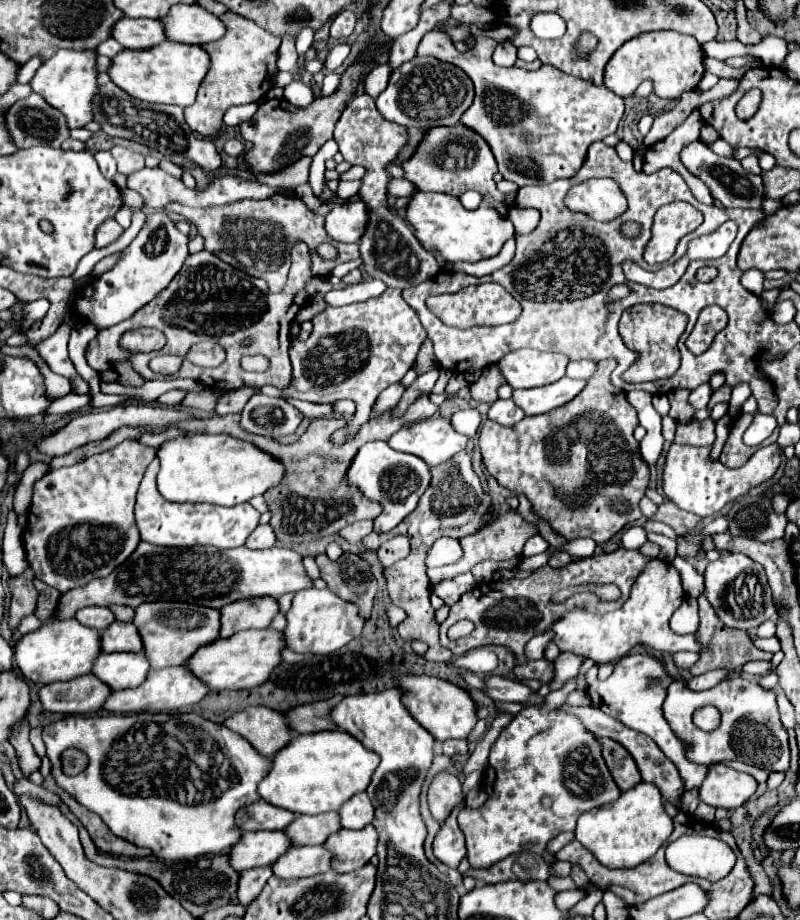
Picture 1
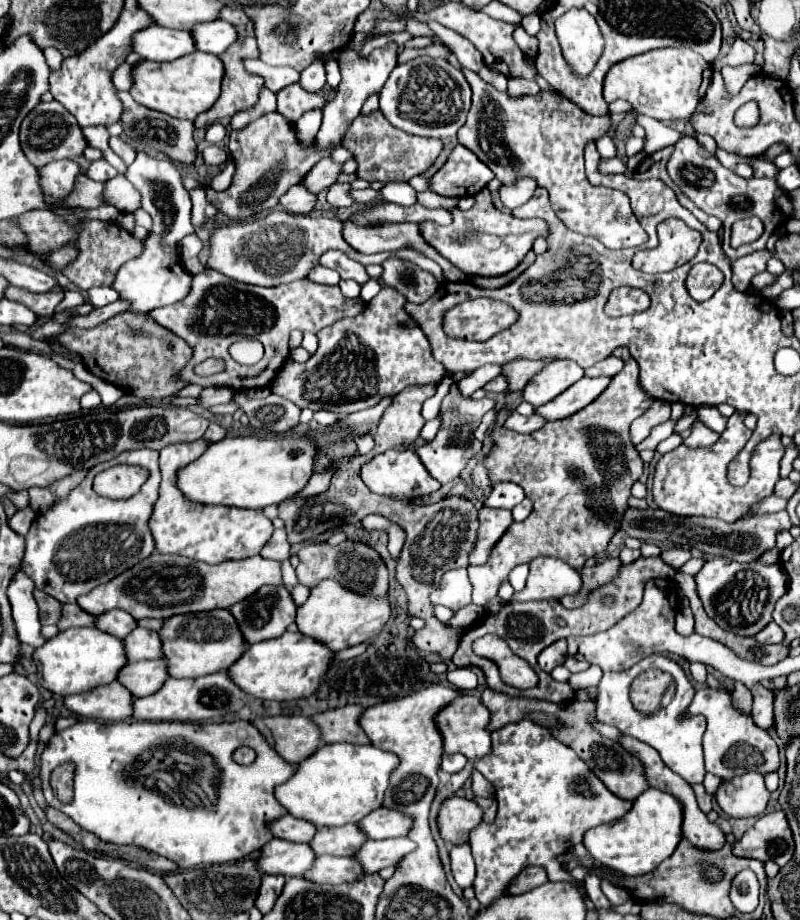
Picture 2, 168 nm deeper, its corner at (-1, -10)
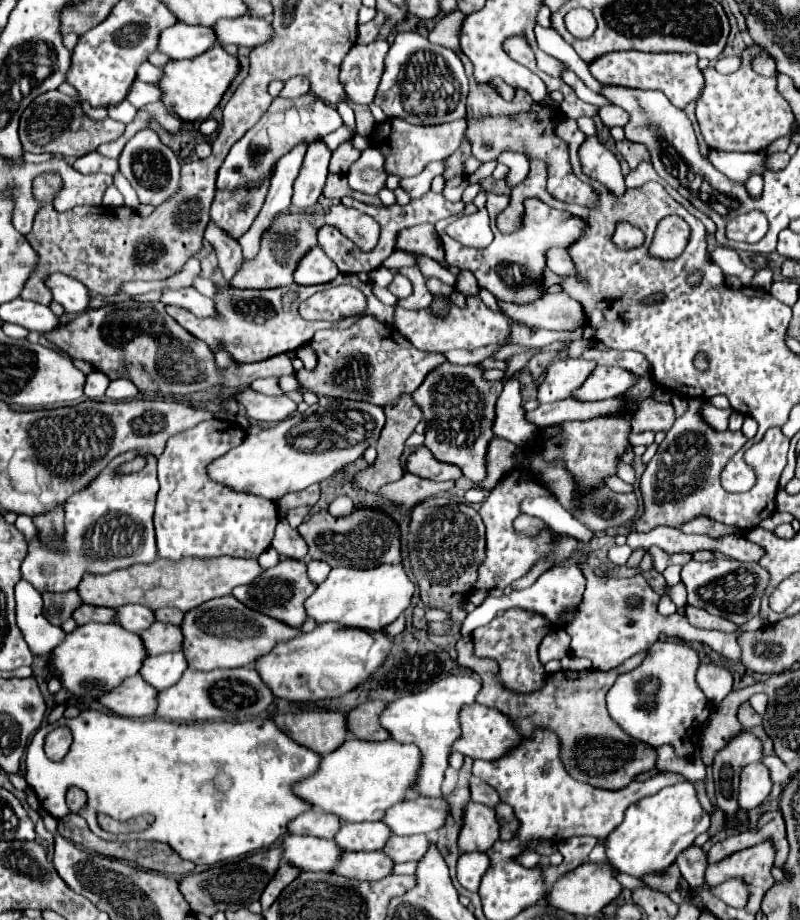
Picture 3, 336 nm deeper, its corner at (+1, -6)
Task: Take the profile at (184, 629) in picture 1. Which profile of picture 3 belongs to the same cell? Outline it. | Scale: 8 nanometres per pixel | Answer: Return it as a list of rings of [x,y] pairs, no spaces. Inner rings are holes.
[[[234,596],[214,598],[194,610],[188,610],[180,628],[184,634],[182,652],[186,656],[188,666],[204,672],[214,668],[238,668],[252,664],[254,658],[270,652],[276,642],[300,634],[300,630],[296,628],[290,628],[270,616],[246,608]]]

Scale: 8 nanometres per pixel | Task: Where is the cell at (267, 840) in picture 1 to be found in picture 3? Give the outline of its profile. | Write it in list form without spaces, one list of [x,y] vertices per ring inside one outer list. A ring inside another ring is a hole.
[[[284,836],[282,860],[298,870],[332,870],[342,854],[334,840],[314,836]]]

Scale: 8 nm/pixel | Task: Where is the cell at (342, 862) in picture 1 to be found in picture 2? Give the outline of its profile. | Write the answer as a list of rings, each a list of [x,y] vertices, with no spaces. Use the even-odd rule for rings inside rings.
[[[390,838],[390,840],[368,840],[368,846],[356,854],[360,862],[364,862],[364,870],[368,874],[380,872],[386,866],[398,866],[400,860],[410,854],[416,844],[410,838]]]

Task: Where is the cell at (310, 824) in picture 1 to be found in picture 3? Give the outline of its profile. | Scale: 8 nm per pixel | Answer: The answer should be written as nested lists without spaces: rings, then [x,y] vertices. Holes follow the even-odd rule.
[[[358,822],[342,824],[334,842],[342,846],[342,852],[360,852],[360,850],[382,850],[390,838],[390,830],[382,822]]]

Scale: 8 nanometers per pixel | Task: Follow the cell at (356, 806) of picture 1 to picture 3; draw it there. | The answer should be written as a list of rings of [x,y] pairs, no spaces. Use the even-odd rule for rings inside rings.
[[[412,798],[406,802],[400,802],[398,806],[392,806],[382,822],[394,830],[398,836],[410,836],[410,834],[428,834],[438,830],[448,814],[448,806],[444,800],[430,800],[430,798]]]

